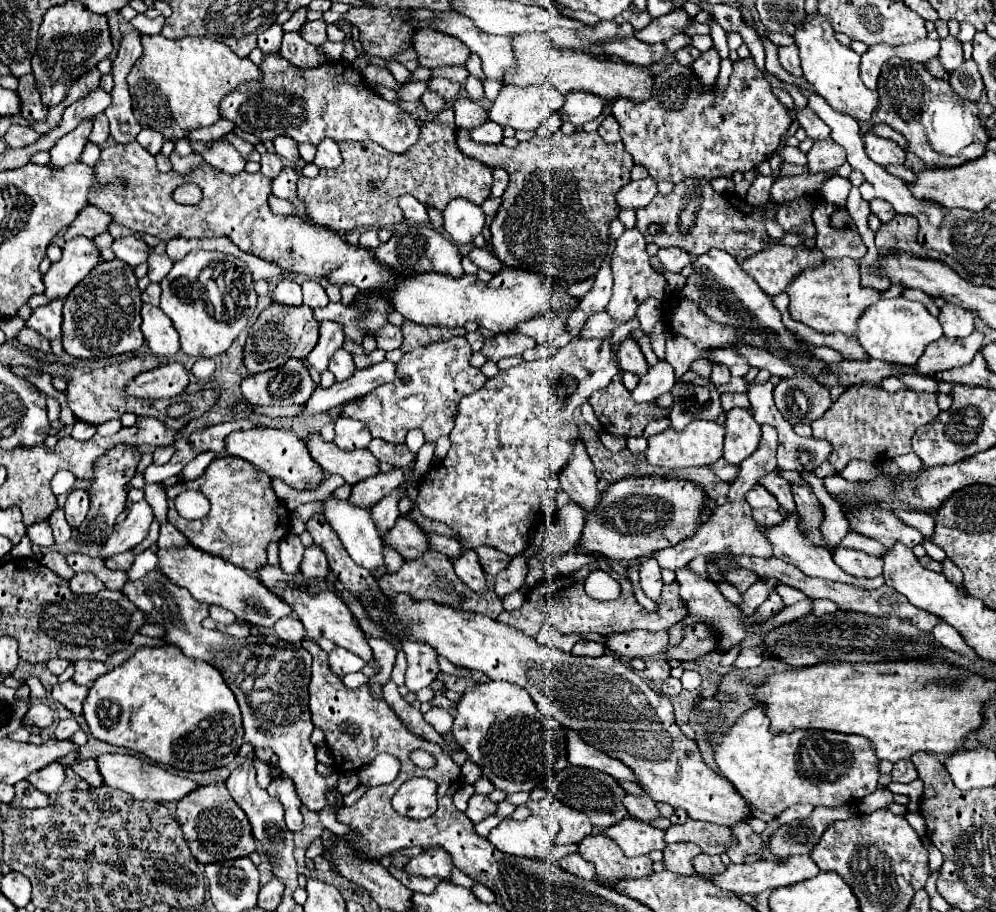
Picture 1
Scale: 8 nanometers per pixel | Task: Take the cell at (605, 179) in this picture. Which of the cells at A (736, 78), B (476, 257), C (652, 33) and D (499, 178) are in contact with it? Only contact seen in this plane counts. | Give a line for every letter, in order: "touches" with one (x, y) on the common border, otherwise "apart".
A: touches (628, 152)
B: touches (497, 258)
C: apart
D: touches (508, 178)

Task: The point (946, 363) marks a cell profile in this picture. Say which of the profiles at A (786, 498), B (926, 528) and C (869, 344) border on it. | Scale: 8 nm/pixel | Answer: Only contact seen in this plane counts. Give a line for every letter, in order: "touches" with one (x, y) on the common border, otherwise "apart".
A: apart
B: apart
C: touches (924, 349)

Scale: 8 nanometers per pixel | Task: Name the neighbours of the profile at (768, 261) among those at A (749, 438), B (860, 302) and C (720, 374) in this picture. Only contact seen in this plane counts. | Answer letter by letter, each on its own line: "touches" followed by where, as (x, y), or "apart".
A: apart
B: touches (803, 271)
C: apart

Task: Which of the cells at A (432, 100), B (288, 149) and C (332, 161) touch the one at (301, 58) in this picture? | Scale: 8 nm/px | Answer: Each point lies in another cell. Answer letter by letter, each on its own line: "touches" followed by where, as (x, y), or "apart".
A: apart
B: apart
C: apart

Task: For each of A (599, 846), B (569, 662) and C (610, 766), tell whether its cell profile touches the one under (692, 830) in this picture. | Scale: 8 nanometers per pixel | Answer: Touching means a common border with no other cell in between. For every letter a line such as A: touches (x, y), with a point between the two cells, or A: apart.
A: apart
B: touches (709, 822)
C: apart

